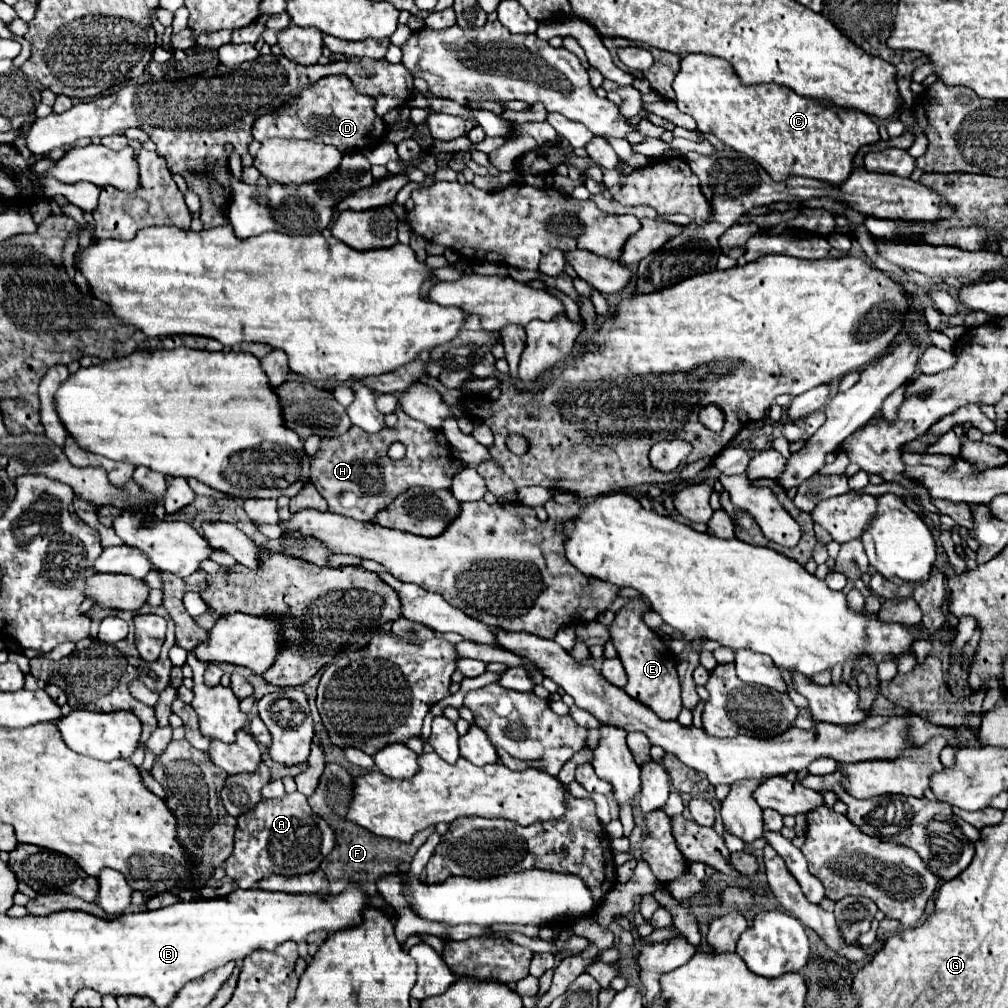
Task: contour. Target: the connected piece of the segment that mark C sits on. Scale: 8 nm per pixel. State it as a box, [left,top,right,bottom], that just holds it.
[672,55,880,185]

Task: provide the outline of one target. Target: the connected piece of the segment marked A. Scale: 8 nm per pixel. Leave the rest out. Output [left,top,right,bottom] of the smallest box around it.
[224,791,334,889]

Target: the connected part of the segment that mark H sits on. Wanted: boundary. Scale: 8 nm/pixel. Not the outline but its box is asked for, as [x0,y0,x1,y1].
[310,419,452,523]

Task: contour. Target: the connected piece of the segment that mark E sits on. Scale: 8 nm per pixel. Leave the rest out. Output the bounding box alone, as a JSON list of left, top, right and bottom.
[610,597,682,721]

